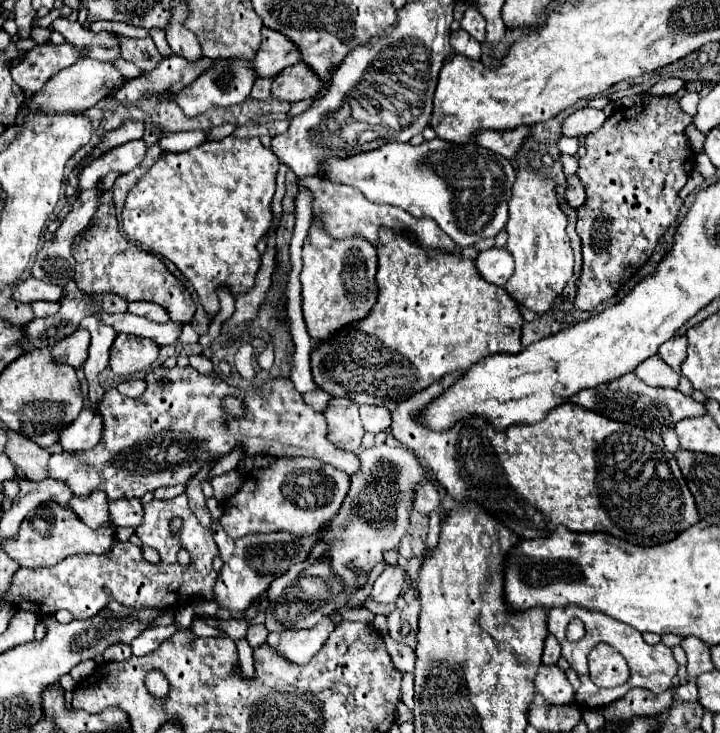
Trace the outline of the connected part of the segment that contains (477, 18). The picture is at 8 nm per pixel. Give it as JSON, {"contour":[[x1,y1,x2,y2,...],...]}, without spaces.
{"contour":[[470,6,464,12,464,18,460,20,460,28,466,30,470,36,474,36,478,42,486,40,486,22,484,22,484,18,478,14,478,10,474,6]]}

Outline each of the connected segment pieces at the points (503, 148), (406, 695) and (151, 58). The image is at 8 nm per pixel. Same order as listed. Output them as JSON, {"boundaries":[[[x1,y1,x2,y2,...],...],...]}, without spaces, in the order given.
{"boundaries":[[[524,126,524,128,514,128,514,130,506,130,506,132,492,132,492,130,482,130,478,134,478,146,484,146,496,154,502,154,508,160,514,160,520,146,524,144,524,140,530,136,532,128]],[[404,673,401,682,402,701,412,712,414,707,414,675]],[[122,38,122,58,128,62,134,62,138,68,142,68,144,72,154,70,158,62,162,62,162,54,158,52,158,48,154,46,152,38]]]}

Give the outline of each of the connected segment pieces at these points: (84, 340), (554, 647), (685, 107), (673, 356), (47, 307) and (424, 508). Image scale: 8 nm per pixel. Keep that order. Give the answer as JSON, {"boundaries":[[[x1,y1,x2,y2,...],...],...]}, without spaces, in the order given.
{"boundaries":[[[78,328,70,336,58,340,52,346,52,358,56,364,68,364,72,368,82,368,88,356,88,330]],[[550,634,550,636,546,638,546,644,544,644,542,664,544,664,544,666,552,666,552,664,558,662,558,658,560,658,560,644,558,644,558,640]],[[689,92,679,100,681,109,694,117,697,113,697,106,700,100,700,96,697,92]],[[680,336,680,338,672,338,668,340,662,348,660,348,660,358,672,366,674,372,680,374,680,366,686,358,686,336]],[[34,302,32,310,38,318,46,318,46,316,52,316,60,310,60,302]],[[420,482,420,486,416,486,416,498,414,498,412,506,418,512,430,514,432,510,436,510,440,506,438,490,430,482]]]}

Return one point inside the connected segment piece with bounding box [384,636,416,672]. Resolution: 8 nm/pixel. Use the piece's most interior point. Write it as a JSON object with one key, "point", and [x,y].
{"point":[403,656]}

